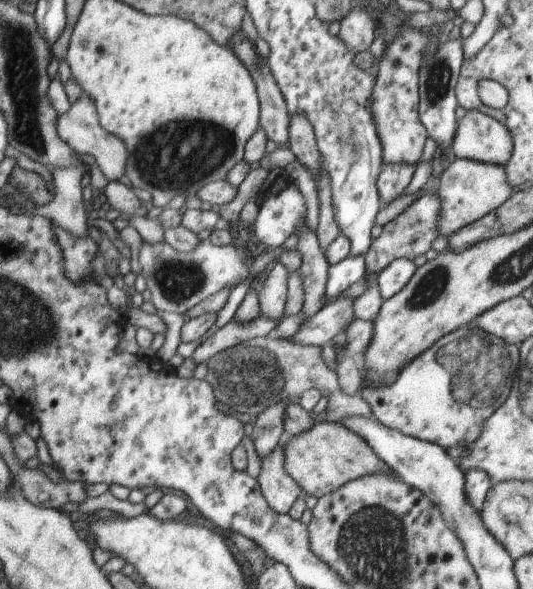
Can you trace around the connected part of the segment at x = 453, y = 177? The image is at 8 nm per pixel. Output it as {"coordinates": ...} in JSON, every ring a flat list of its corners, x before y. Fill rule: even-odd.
{"coordinates":[[455,158,444,169,436,185,436,195,440,201,440,214,436,221,436,231,442,236,448,237,459,231,464,225,476,222,490,211,496,210,510,197,510,185,508,185,504,168,492,163,478,163,468,159]]}

